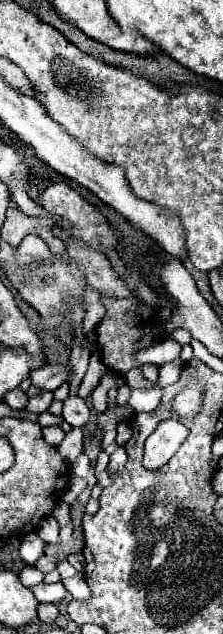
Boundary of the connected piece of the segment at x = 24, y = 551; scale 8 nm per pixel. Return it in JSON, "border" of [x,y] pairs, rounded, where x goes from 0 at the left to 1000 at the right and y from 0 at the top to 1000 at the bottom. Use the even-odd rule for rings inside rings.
{"border":[[[130,841],[130,844],[103,844],[94,850],[94,863],[85,863],[85,879],[112,891],[157,891],[166,882],[184,879],[193,872],[193,850],[166,844],[166,841]]]}

